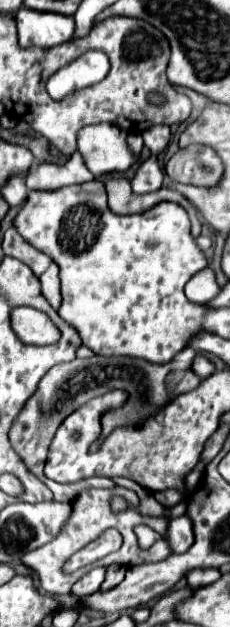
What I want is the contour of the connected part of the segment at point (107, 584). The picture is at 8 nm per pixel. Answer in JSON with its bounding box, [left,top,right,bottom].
[100,564,126,590]

